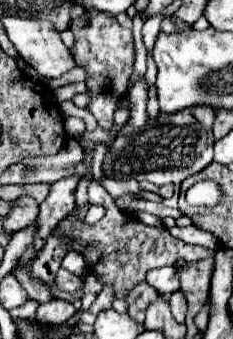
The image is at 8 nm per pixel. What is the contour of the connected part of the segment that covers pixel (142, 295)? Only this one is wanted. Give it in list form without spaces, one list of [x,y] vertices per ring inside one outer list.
[[[139,283],[137,287],[133,287],[133,291],[125,297],[127,303],[129,303],[129,317],[137,323],[143,323],[145,321],[145,311],[147,307],[159,297],[159,293],[149,287],[147,283]]]

